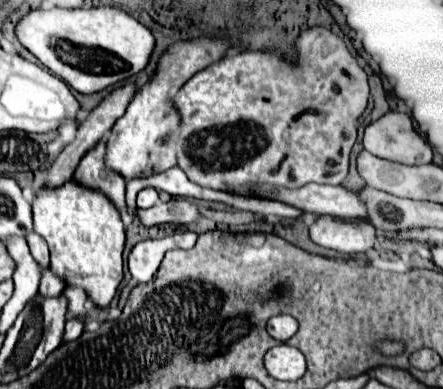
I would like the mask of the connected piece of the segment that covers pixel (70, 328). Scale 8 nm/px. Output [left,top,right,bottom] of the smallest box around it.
[63,318,83,342]

